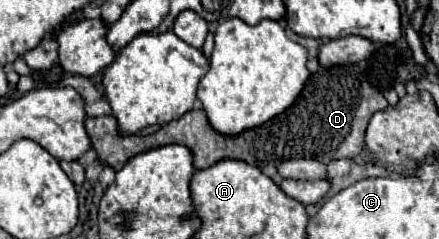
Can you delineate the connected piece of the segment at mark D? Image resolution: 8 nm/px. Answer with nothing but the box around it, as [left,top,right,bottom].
[84,65,388,171]

